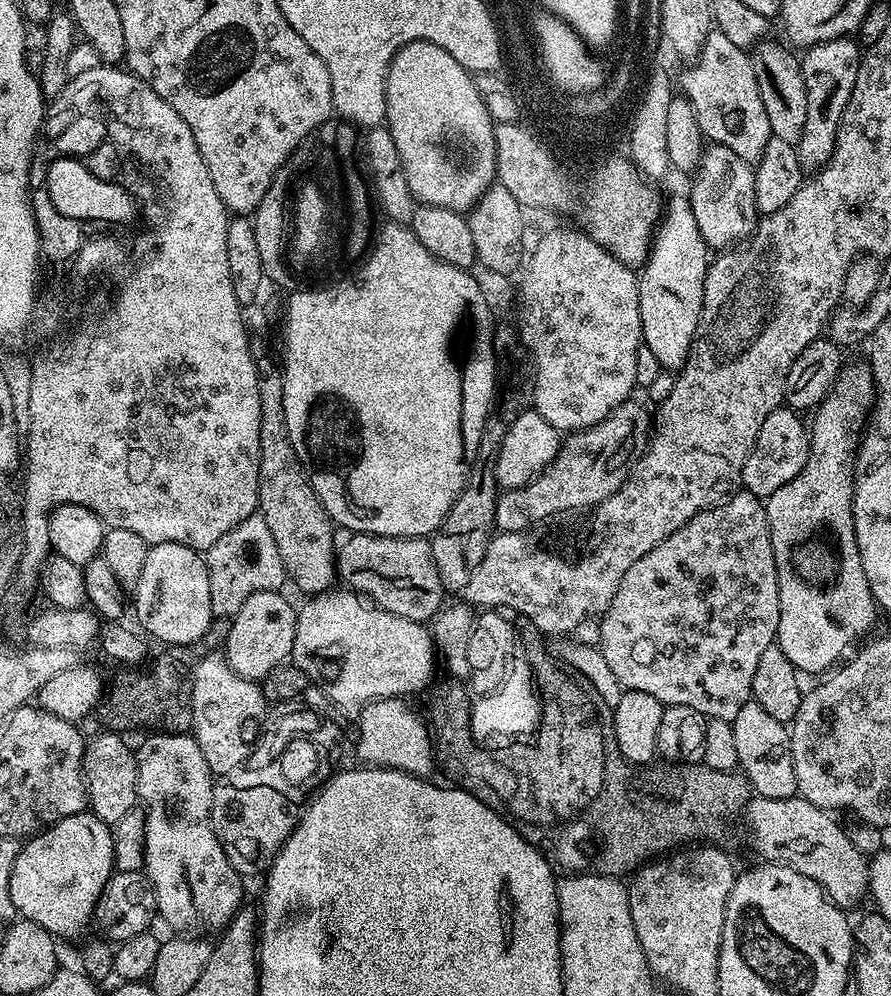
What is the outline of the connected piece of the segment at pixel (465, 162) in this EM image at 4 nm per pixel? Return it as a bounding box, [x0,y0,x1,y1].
[386,40,496,214]

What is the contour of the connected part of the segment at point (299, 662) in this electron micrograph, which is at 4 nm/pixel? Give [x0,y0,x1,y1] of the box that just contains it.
[290,590,438,718]

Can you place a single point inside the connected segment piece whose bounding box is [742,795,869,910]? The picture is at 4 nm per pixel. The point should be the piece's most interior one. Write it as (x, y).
(794, 832)

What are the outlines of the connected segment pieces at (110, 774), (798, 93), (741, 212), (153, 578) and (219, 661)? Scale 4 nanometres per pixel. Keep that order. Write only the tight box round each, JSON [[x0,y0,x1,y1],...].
[[84,730,137,825],[750,38,806,144],[690,143,758,249],[134,542,214,644],[190,651,270,774]]

